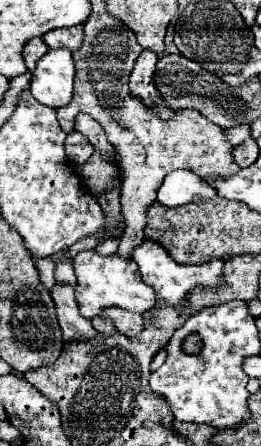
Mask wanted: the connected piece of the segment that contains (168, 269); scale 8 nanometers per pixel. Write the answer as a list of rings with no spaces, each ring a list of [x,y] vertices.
[[[141,244],[133,252],[133,260],[139,266],[141,278],[147,286],[151,286],[155,290],[155,300],[157,302],[165,302],[167,306],[185,306],[189,294],[195,288],[213,288],[213,290],[225,288],[223,260],[211,260],[209,264],[199,264],[199,266],[181,266],[173,260],[157,262],[157,248],[161,248],[161,246],[159,244]]]

